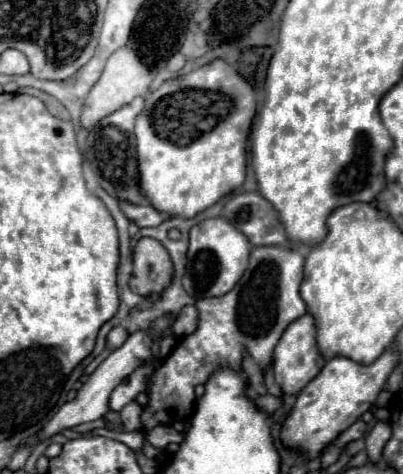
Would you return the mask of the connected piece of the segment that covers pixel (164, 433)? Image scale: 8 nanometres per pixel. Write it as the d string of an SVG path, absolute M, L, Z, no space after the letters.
M155 425L153 429L145 431L147 441L155 447L155 449L165 449L169 443L180 444L185 438L184 433L177 432L170 425Z

